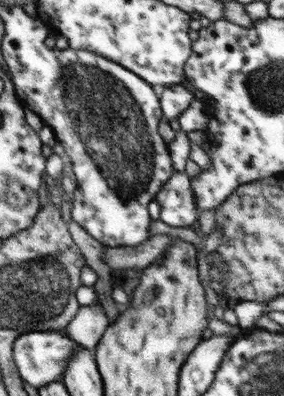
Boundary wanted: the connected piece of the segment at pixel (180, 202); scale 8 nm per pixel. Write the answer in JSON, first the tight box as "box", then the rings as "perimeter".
{"box":[157,171,199,227],"perimeter":[[[177,171],[176,175],[172,175],[159,191],[157,202],[160,206],[160,221],[172,227],[193,227],[199,210],[191,189],[190,176],[185,171]]]}

